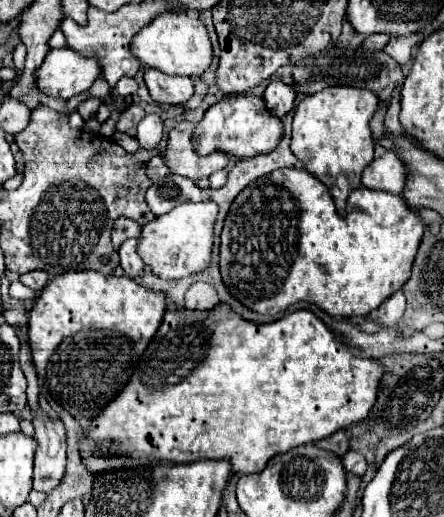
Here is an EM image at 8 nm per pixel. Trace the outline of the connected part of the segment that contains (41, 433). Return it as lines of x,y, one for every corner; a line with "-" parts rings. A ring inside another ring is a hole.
34,414
34,438
38,440
34,460
34,490
54,490
66,468
66,430
62,422
52,422
46,414

